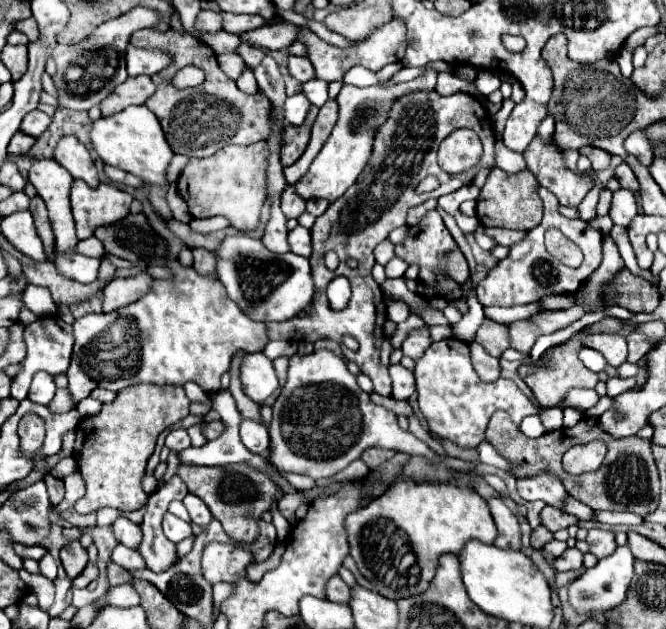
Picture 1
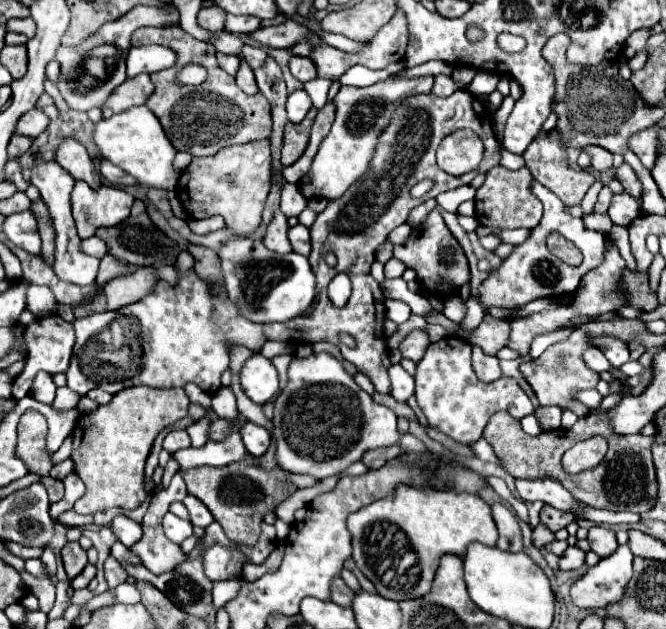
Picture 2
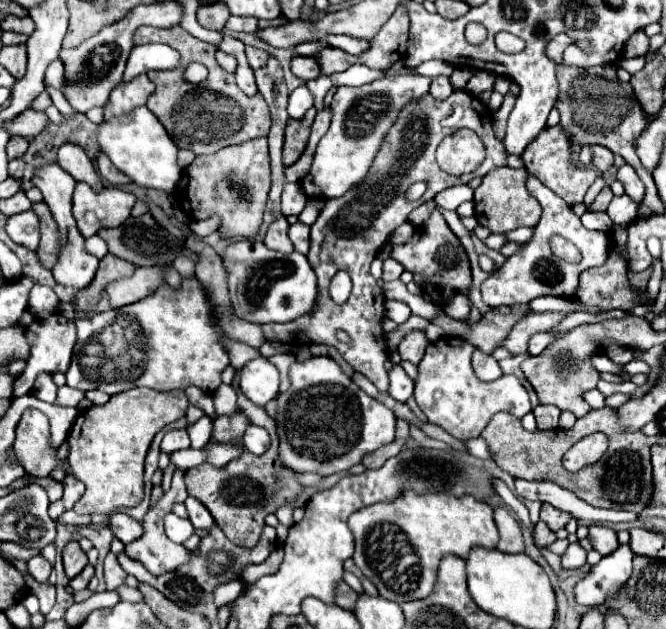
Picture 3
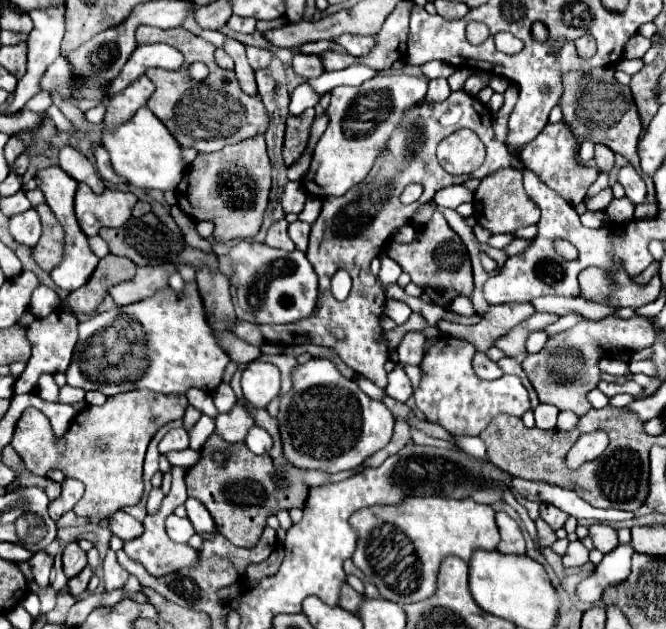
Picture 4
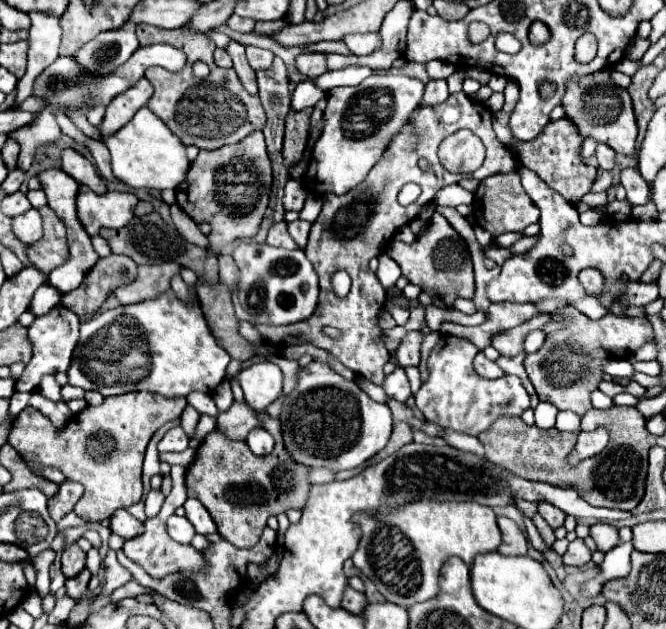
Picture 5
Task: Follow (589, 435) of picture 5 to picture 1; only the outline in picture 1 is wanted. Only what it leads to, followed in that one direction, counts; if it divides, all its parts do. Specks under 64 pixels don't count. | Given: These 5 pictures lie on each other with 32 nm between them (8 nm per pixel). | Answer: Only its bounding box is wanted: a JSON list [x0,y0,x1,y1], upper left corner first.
[564,442,606,474]

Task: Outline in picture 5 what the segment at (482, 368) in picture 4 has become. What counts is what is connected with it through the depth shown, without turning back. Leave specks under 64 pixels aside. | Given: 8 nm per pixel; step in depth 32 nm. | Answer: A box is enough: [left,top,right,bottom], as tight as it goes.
[474,352,504,380]

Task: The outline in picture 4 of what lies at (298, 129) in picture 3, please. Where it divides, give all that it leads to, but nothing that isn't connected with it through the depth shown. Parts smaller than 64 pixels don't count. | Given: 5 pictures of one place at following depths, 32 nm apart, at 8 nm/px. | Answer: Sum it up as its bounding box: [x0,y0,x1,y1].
[284,108,314,166]

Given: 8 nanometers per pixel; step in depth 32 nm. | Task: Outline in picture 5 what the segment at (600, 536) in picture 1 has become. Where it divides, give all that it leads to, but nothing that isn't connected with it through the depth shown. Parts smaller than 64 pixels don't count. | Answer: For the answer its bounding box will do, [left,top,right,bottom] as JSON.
[590,522,620,552]

